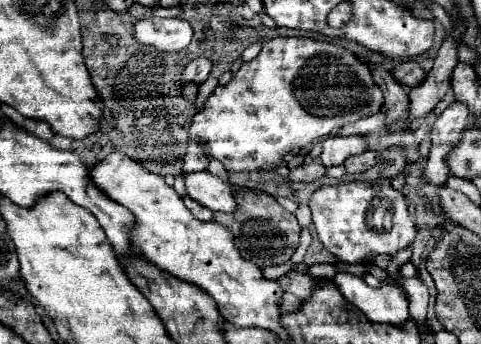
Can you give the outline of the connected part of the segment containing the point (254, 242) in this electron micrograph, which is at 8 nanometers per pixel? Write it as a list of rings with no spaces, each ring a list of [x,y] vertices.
[[[239,189],[235,193],[235,199],[239,205],[237,213],[215,213],[215,221],[233,231],[235,245],[241,251],[243,259],[247,259],[259,267],[287,263],[299,245],[301,227],[299,227],[295,215],[289,213],[287,209],[283,209],[275,201],[275,197],[265,195],[261,191]]]

